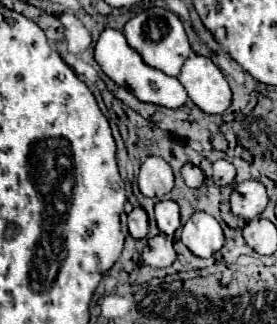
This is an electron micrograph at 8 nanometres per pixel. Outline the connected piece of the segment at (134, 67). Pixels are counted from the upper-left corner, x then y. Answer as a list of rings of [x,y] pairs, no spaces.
[[[112,28],[102,30],[102,34],[100,34],[100,38],[94,46],[94,58],[108,78],[112,78],[118,86],[128,88],[142,102],[158,104],[158,106],[164,106],[164,108],[180,108],[188,98],[188,94],[186,94],[184,86],[178,82],[178,78],[170,78],[170,76],[162,74],[160,70],[154,70],[152,66],[146,66],[142,62],[140,54],[130,50],[130,46],[128,46],[128,42],[126,42],[126,38],[120,30],[112,30]]]

